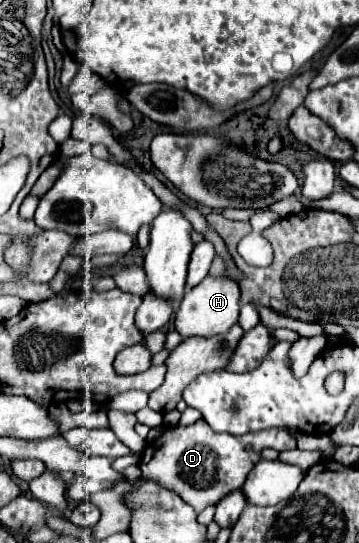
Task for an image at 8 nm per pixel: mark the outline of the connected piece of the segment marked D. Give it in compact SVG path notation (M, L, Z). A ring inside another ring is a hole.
M201 418L189 426L167 426L157 440L145 446L139 468L145 480L153 480L163 488L177 492L199 514L207 506L217 506L217 500L223 500L229 492L239 490L265 448L283 452L297 446L295 438L291 438L283 428L267 428L261 432L249 432L245 436L233 436L213 432Z

